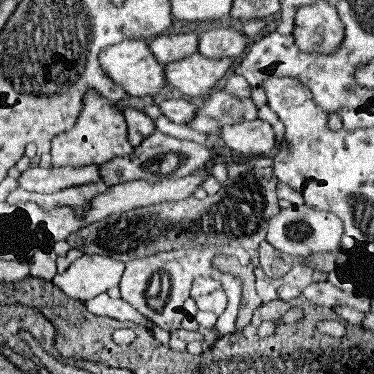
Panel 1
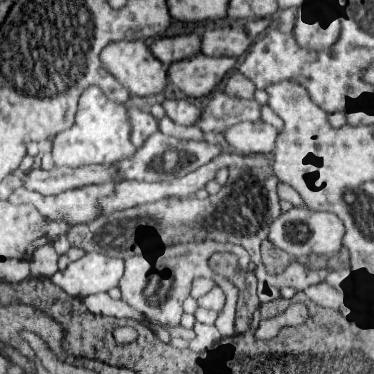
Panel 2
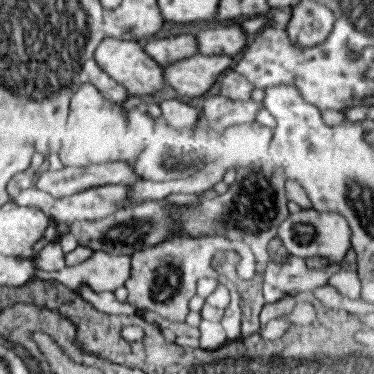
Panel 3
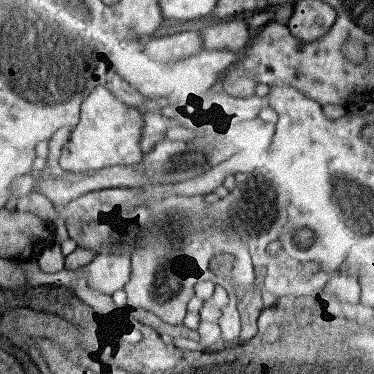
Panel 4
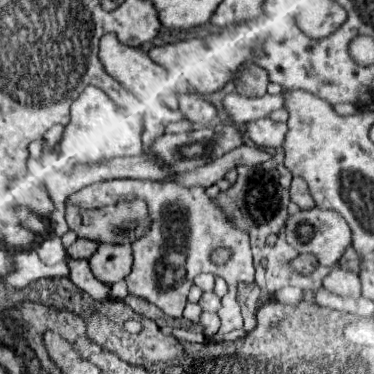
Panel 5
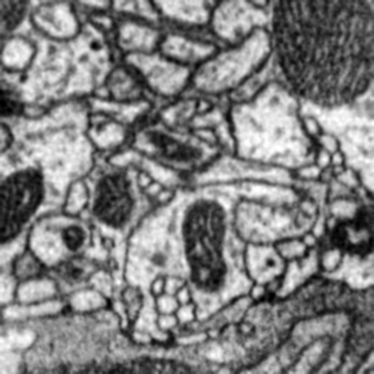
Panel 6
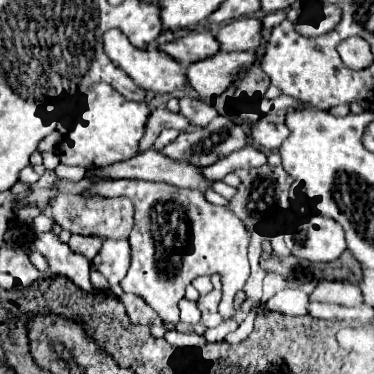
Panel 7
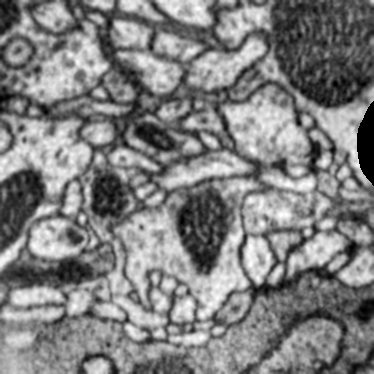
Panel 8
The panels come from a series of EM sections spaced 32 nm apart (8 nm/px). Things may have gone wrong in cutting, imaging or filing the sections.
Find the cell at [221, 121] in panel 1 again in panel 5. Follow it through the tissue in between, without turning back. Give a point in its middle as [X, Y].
[244, 110]

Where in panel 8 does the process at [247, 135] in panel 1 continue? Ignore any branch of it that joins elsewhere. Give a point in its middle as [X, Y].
[101, 133]

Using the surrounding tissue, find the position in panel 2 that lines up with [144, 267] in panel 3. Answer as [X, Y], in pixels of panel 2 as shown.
[138, 267]

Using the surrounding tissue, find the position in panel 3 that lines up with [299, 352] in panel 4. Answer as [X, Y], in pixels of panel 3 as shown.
[300, 348]

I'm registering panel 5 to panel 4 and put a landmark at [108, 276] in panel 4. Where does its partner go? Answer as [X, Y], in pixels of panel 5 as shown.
[108, 268]

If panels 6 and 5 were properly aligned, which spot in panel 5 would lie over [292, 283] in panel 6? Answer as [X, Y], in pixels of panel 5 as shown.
[86, 279]

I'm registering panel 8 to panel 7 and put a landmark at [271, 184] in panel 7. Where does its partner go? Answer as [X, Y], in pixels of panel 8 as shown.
[102, 184]

